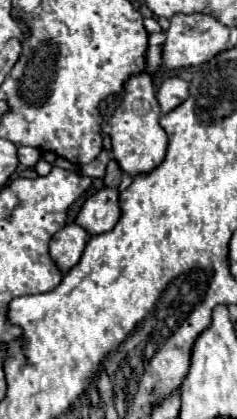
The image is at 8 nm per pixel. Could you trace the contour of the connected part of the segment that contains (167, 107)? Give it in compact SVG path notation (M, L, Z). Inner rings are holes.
M177 76L165 78L159 86L157 100L161 106L161 112L171 112L175 106L179 106L189 96L189 84Z

